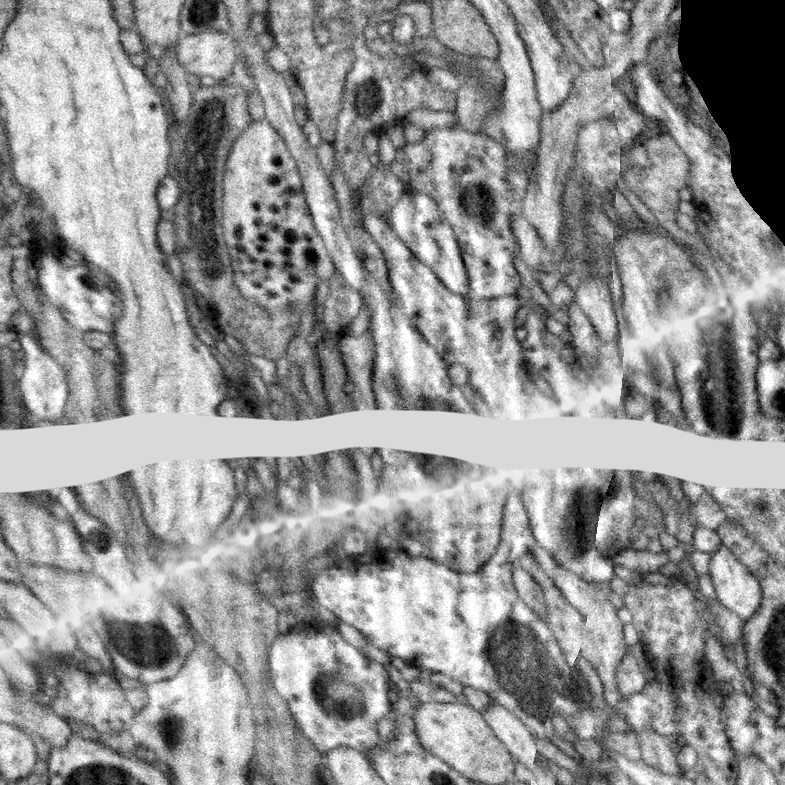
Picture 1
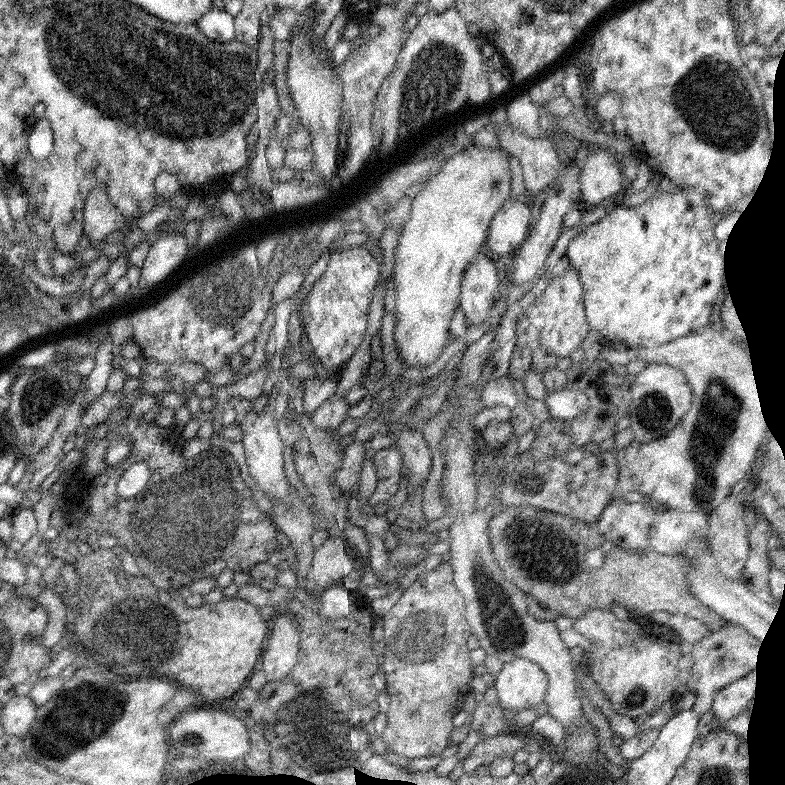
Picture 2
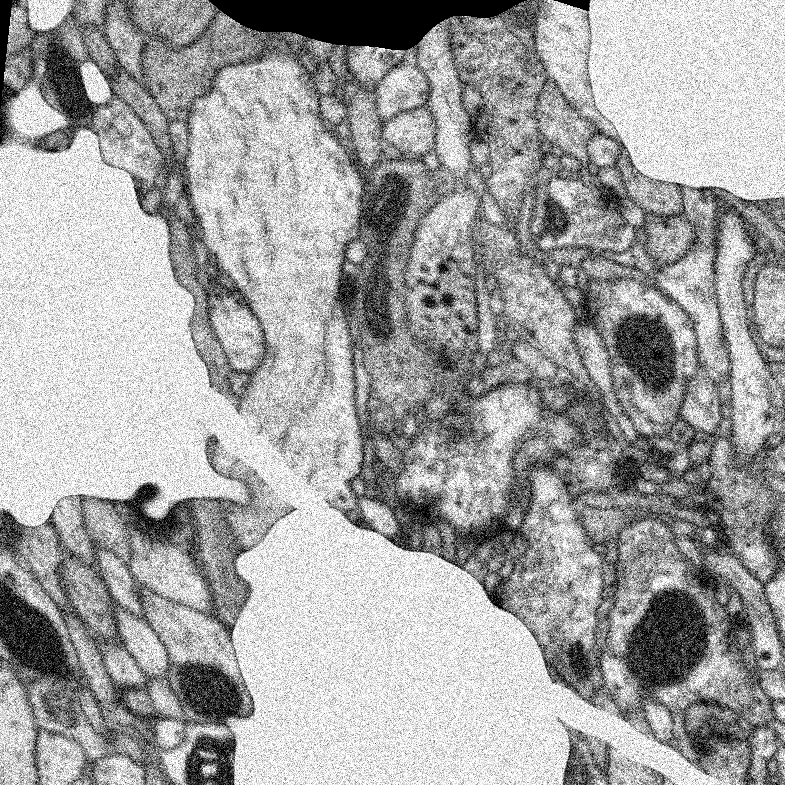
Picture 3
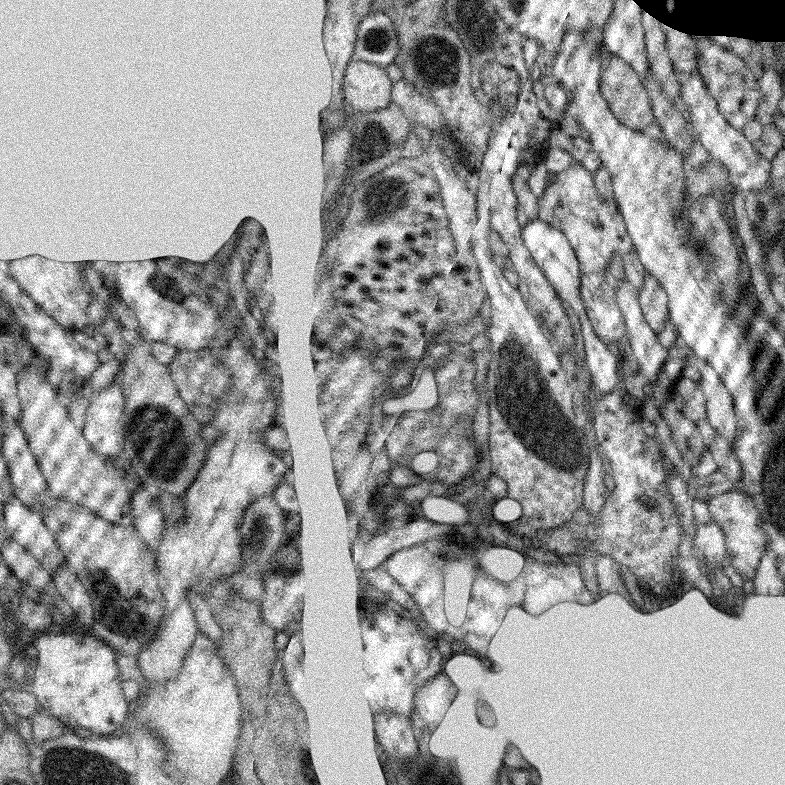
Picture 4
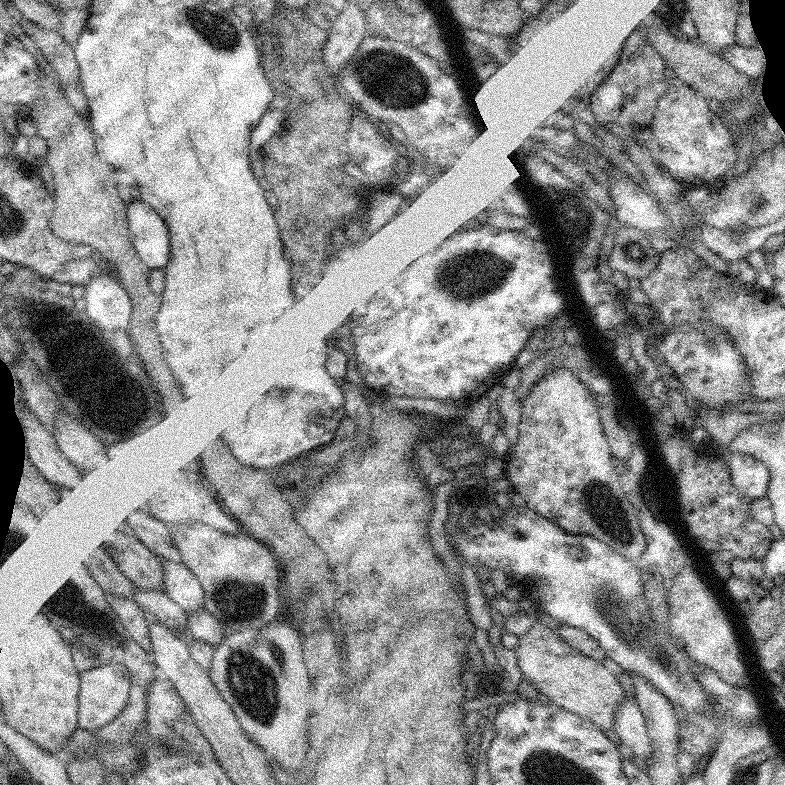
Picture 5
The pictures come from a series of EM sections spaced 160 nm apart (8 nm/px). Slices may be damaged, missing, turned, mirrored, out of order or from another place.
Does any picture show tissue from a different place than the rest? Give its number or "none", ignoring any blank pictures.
2

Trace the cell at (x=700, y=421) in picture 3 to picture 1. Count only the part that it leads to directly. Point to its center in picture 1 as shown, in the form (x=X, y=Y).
(x=533, y=251)

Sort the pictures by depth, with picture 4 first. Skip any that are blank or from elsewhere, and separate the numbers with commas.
4, 1, 3, 5

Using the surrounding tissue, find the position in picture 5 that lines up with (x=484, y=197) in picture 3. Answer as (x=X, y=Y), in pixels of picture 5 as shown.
(x=366, y=28)

